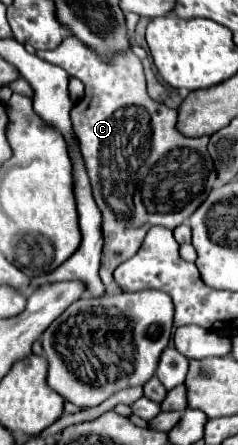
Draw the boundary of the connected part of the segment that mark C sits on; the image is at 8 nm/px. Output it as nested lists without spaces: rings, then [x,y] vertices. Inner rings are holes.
[[[67,37],[55,51],[41,51],[37,53],[37,57],[65,69],[69,75],[77,77],[85,85],[85,97],[73,105],[71,121],[93,187],[93,199],[103,219],[101,231],[105,243],[103,243],[99,277],[105,285],[109,285],[113,281],[115,267],[131,259],[139,251],[145,233],[153,225],[175,229],[177,225],[187,223],[189,217],[197,211],[197,207],[207,199],[207,193],[213,189],[217,181],[217,171],[207,151],[209,137],[189,139],[177,133],[175,129],[177,111],[153,101],[147,95],[141,61],[131,51],[113,55],[111,57],[113,61],[111,59],[103,61],[101,55],[97,55],[97,51],[93,51],[79,39]]]

